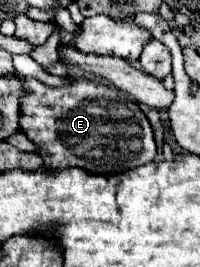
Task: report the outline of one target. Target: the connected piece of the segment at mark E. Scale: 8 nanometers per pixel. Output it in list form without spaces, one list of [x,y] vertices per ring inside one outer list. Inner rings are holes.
[[[20,76],[20,78],[30,90],[30,94],[24,98],[24,104],[22,104],[24,112],[20,116],[20,128],[34,144],[40,146],[40,154],[44,156],[44,166],[48,170],[80,166],[94,174],[116,174],[116,172],[124,172],[128,168],[136,168],[154,160],[156,144],[154,144],[152,128],[140,108],[128,108],[134,102],[132,96],[104,84],[84,80],[84,78],[74,78],[72,86],[66,86],[60,90],[44,86],[36,78],[26,78],[26,76]]]

